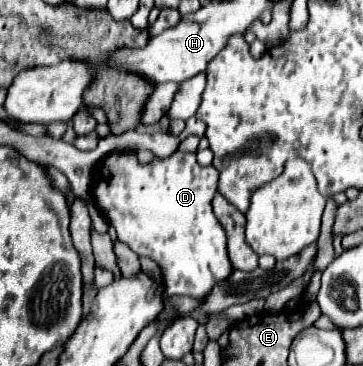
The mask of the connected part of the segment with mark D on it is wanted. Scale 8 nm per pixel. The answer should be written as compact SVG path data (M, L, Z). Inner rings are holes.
M179 149L165 159L155 157L151 163L141 163L135 153L115 151L97 165L95 173L101 179L93 181L91 187L97 209L109 221L109 225L115 227L121 243L129 245L139 257L149 257L161 267L167 295L189 295L201 299L217 281L223 281L231 275L233 265L227 257L225 229L211 209L219 177L215 167L199 167L199 163L195 161L195 153L183 153Z

